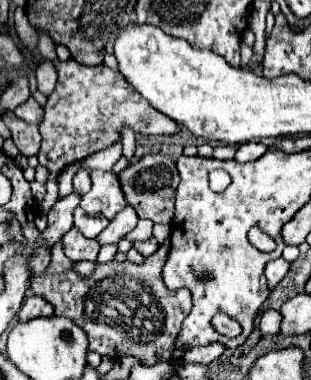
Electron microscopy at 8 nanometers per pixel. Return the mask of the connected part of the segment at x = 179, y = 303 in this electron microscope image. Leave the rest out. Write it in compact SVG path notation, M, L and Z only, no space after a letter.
M62 240L52 250L52 262L46 272L30 280L30 290L54 306L56 316L74 320L86 328L90 350L110 356L134 356L144 364L156 364L156 356L168 360L174 352L174 336L178 336L182 320L192 310L188 290L168 290L162 282L162 266L168 258L168 242L156 250L144 264L108 262L98 264L90 278L78 278L70 258L62 250Z

